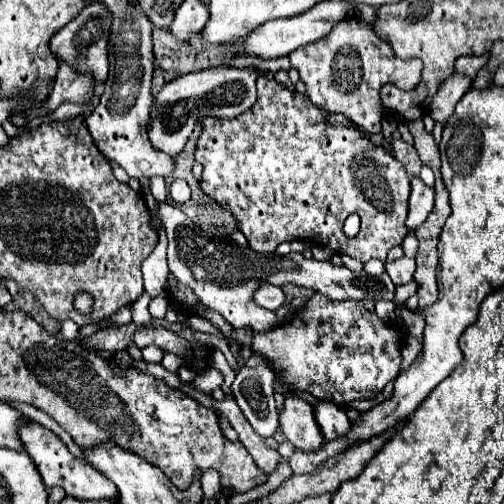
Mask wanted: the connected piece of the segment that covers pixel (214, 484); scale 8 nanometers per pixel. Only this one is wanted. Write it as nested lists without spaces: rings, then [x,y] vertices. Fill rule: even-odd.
[[[208,470],[202,474],[200,482],[204,495],[207,499],[213,497],[220,489],[220,474],[217,470]]]

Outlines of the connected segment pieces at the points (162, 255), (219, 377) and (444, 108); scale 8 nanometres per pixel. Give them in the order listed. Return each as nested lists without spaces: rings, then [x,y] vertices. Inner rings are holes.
[[[163,224],[160,226],[158,237],[158,246],[142,264],[144,292],[148,292],[152,298],[166,294],[166,282],[168,282],[167,236]]]
[[[214,368],[208,370],[206,374],[198,374],[198,376],[194,378],[194,386],[196,386],[198,390],[206,392],[206,394],[210,394],[210,392],[216,390],[216,388],[220,388],[222,382],[224,382],[224,374],[220,374],[220,372],[214,370]]]
[[[452,74],[450,78],[446,78],[446,82],[442,82],[438,94],[434,96],[434,102],[430,106],[430,116],[444,124],[452,114],[454,114],[454,106],[456,102],[470,90],[472,80],[468,76],[462,74]]]

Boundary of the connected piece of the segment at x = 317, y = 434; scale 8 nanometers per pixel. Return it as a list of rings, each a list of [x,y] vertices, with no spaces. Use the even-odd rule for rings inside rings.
[[[296,394],[286,396],[286,404],[280,414],[280,428],[286,438],[304,452],[316,452],[326,444],[314,418],[314,408]]]

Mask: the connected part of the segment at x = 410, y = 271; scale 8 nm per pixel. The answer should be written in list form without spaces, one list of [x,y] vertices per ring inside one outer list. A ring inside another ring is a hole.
[[[402,256],[402,258],[386,264],[386,270],[388,270],[388,276],[392,278],[392,282],[396,286],[408,284],[408,282],[412,282],[412,276],[414,276],[414,270],[416,270],[416,262],[414,262],[414,258]]]

